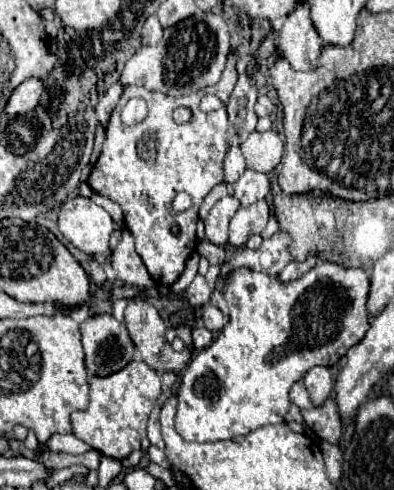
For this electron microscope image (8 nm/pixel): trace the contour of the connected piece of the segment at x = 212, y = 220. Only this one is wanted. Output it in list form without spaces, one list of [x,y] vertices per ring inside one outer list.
[[[227,195],[219,199],[209,215],[205,217],[205,235],[207,241],[215,245],[225,245],[227,243],[227,233],[229,233],[229,221],[237,213],[239,201],[233,195]]]

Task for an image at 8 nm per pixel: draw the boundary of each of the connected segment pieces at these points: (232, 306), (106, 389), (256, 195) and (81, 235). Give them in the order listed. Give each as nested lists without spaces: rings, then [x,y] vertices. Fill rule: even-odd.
[[[325,261],[325,263],[317,263],[313,269],[309,269],[303,277],[295,279],[295,281],[279,281],[277,277],[269,275],[269,273],[261,273],[261,271],[251,271],[251,269],[235,269],[227,275],[227,279],[219,279],[215,289],[213,289],[213,295],[211,295],[211,303],[221,309],[229,321],[225,323],[225,327],[219,331],[217,339],[205,347],[197,357],[191,359],[191,363],[187,365],[183,377],[181,377],[181,385],[179,385],[179,393],[177,393],[177,399],[179,399],[179,405],[177,405],[177,415],[175,415],[175,429],[177,433],[185,439],[185,441],[199,441],[199,443],[205,443],[205,441],[223,441],[223,439],[233,439],[237,435],[247,435],[251,433],[253,429],[259,429],[263,425],[269,425],[269,423],[283,423],[283,417],[285,413],[289,411],[289,389],[293,387],[293,383],[301,381],[305,377],[305,373],[315,367],[315,365],[323,365],[323,367],[329,367],[329,365],[335,365],[341,357],[345,357],[345,353],[357,345],[363,337],[365,337],[365,331],[371,327],[369,323],[369,311],[367,311],[367,297],[369,297],[369,275],[365,269],[353,269],[353,267],[345,267],[345,265],[339,265],[339,263],[331,263],[331,261]],[[257,289],[277,289],[277,299],[273,297],[261,297],[257,299],[257,295],[253,291]]]
[[[131,361],[125,369],[113,373],[109,377],[91,377],[91,381],[89,381],[89,407],[85,411],[77,411],[71,415],[73,435],[79,437],[81,441],[85,441],[87,445],[91,445],[93,449],[97,449],[101,455],[107,455],[107,457],[121,461],[131,451],[141,447],[141,439],[145,437],[147,417],[149,417],[159,395],[161,395],[161,379],[143,361]]]
[[[247,169],[233,185],[233,195],[241,201],[243,207],[263,199],[267,193],[269,193],[269,177],[265,173],[257,173],[251,169]]]
[[[69,197],[61,205],[59,231],[83,253],[101,255],[109,251],[109,237],[115,229],[111,215],[85,197]]]

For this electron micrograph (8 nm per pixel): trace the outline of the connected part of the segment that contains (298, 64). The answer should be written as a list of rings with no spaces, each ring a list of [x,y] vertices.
[[[297,5],[285,19],[283,27],[277,31],[277,51],[285,59],[301,59],[289,61],[295,71],[313,71],[319,63],[319,51],[323,47],[321,37],[317,35],[311,19],[309,5]]]

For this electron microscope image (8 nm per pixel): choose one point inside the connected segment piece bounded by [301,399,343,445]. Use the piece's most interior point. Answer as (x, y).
(326, 422)

